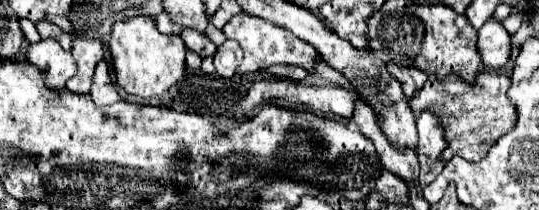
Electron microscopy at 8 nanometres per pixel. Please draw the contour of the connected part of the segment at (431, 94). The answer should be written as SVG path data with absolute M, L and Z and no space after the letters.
M496 70L480 72L475 84L465 84L463 80L459 80L457 84L457 80L439 80L429 76L425 88L419 90L419 94L409 100L409 104L415 116L419 114L419 110L431 110L439 116L445 138L449 142L449 148L443 152L445 160L449 160L451 156L461 156L467 162L477 162L501 136L505 136L517 124L515 104L507 98L510 85L510 78Z

